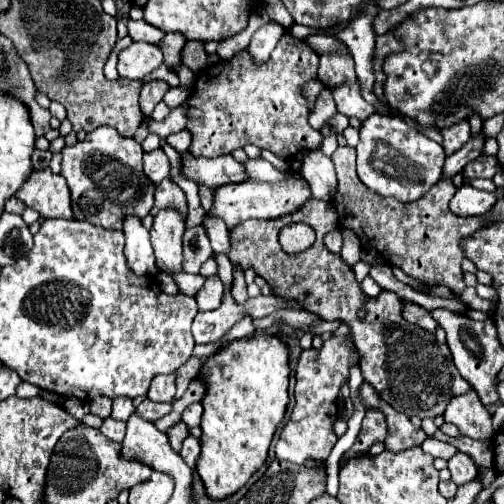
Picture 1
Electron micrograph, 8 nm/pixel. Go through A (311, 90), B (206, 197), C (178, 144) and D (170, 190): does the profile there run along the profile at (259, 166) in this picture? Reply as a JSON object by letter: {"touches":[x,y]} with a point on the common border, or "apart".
{"A":"apart","B":"apart","C":"apart","D":"apart"}

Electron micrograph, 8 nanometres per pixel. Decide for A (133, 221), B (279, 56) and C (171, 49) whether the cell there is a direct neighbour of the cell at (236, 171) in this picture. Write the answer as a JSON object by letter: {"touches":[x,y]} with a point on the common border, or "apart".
{"A":"apart","B":{"touches":[208,157]},"C":"apart"}

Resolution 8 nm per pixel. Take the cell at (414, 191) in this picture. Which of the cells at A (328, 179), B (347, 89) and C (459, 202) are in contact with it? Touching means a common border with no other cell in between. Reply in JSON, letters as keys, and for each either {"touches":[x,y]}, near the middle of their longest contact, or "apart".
{"A":"apart","B":{"touches":[369,116]},"C":"apart"}

